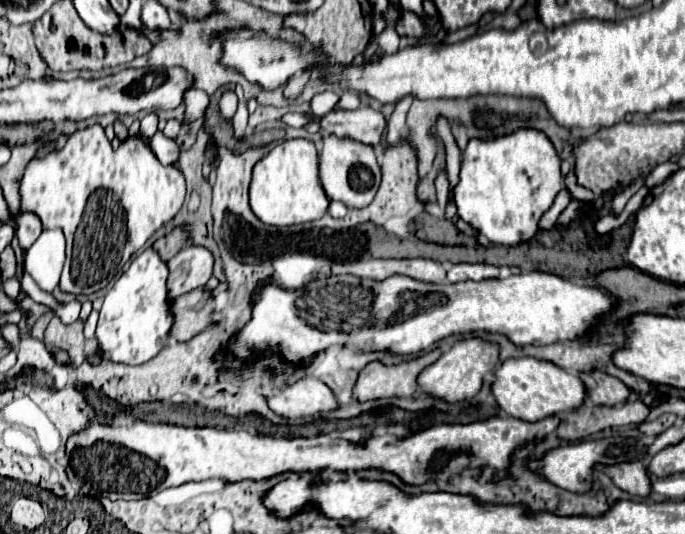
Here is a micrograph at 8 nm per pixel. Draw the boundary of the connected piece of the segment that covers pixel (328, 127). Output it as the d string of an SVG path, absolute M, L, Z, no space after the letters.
M370 106L356 110L330 110L320 120L320 132L334 134L340 138L360 140L364 144L376 146L382 142L384 132L384 116Z

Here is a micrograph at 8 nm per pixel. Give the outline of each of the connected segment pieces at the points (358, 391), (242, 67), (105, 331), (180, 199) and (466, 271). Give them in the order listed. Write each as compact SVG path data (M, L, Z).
M440 350L426 352L420 358L396 364L396 366L384 366L380 362L370 362L356 380L352 398L358 402L368 400L380 400L380 398L410 398L418 384L418 374L436 362L440 356Z
M250 30L228 32L226 34L226 44L224 44L224 58L222 58L222 62L226 66L236 68L250 82L258 82L266 90L274 90L276 86L286 82L296 72L300 72L300 70L304 70L308 66L320 66L324 60L326 60L324 54L320 54L314 48L308 48L306 52L302 52L302 50L290 46L290 44L278 42L278 40L270 40L264 34L260 38L256 38Z
M148 248L134 258L130 268L104 296L100 320L96 326L96 338L112 362L142 364L160 352L172 326L170 302L166 300L166 278L166 264L160 260L154 248Z
M94 124L74 132L60 152L34 158L24 172L20 194L20 208L24 212L34 212L42 220L44 228L62 228L64 236L70 240L70 250L66 250L66 264L60 278L60 290L72 294L92 294L106 288L106 284L122 270L130 256L140 250L156 230L160 230L178 214L184 204L186 182L176 166L162 166L140 138L128 138L118 146L118 150L112 150L102 126Z
M454 264L448 270L448 282L498 278L498 272L500 272L498 266L492 266L492 264Z

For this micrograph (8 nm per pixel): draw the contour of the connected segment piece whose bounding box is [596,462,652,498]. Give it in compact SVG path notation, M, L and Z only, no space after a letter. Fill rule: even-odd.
M626 462L626 464L616 464L616 466L596 466L596 470L606 472L614 480L614 484L628 494L646 498L652 492L652 482L650 482L648 470L642 462Z

